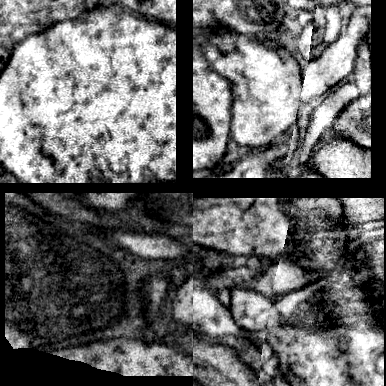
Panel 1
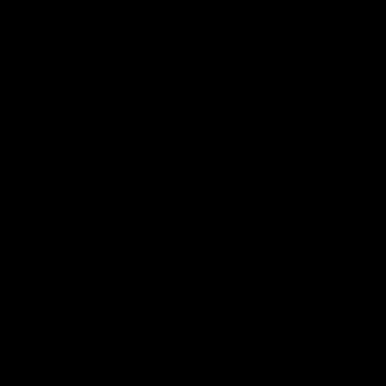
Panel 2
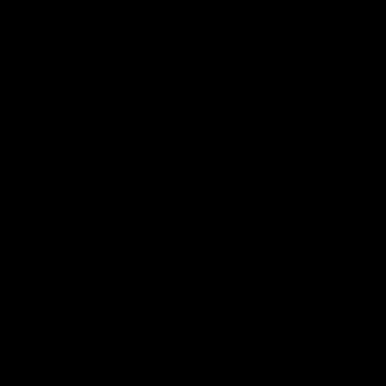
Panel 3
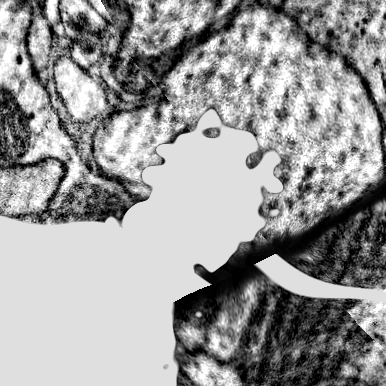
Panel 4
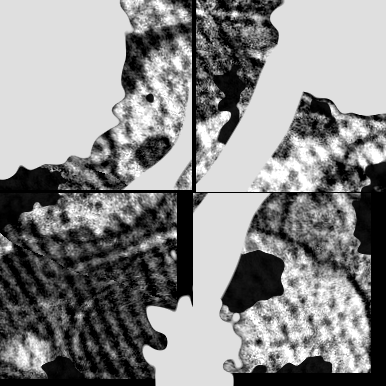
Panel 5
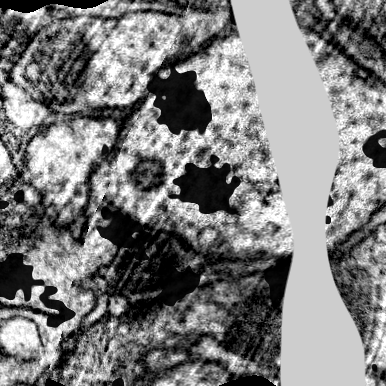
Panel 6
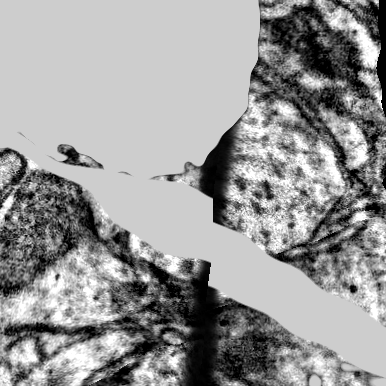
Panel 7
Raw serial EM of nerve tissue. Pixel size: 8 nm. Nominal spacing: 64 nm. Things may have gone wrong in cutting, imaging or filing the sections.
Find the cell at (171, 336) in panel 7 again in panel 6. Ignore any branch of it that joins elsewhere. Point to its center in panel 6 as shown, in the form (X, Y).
(117, 305)

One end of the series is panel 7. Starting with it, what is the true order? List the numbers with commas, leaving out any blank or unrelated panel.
7, 6, 4, 5, 1

